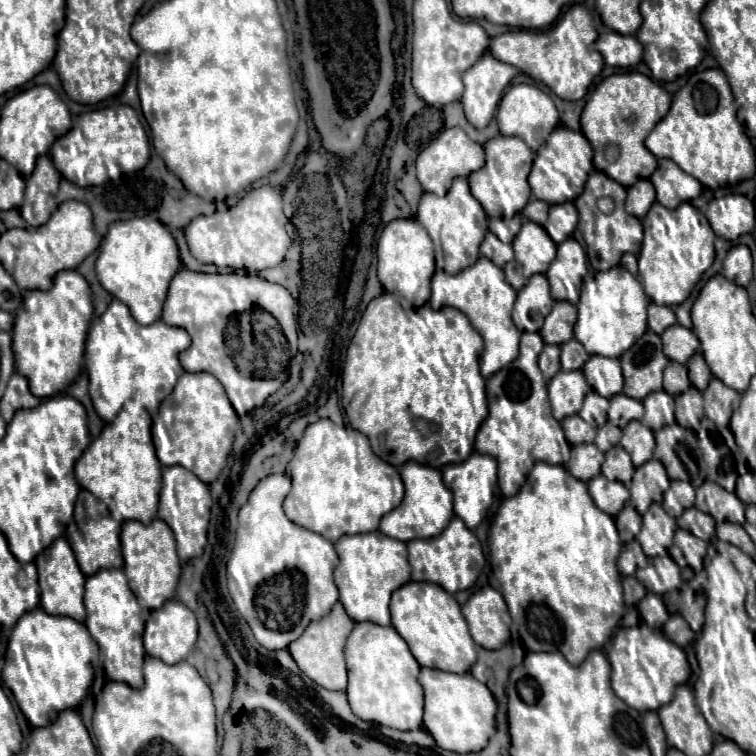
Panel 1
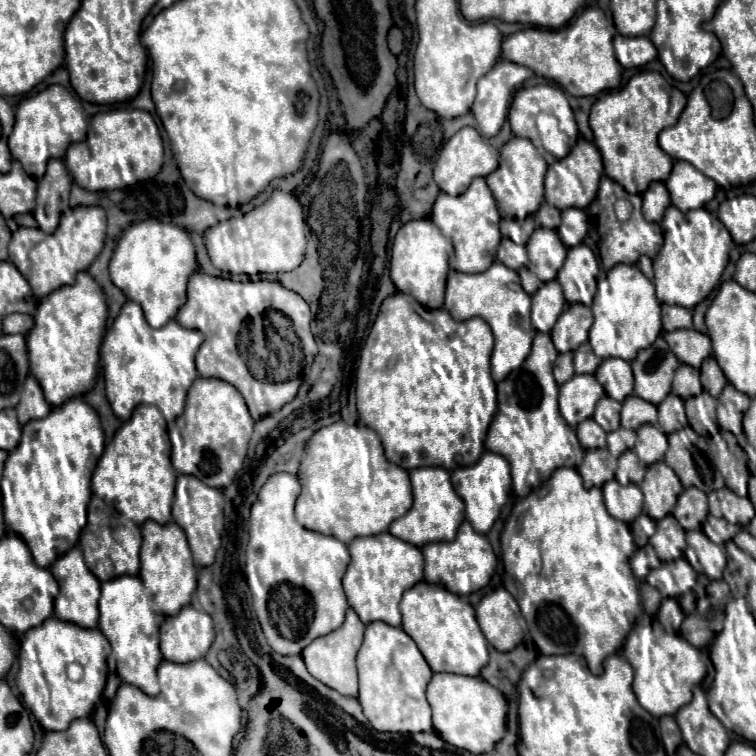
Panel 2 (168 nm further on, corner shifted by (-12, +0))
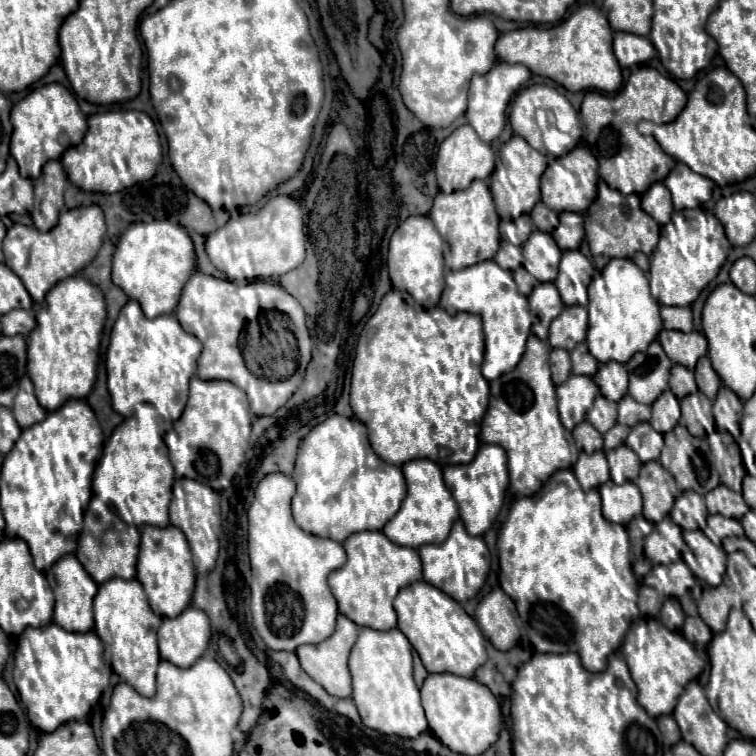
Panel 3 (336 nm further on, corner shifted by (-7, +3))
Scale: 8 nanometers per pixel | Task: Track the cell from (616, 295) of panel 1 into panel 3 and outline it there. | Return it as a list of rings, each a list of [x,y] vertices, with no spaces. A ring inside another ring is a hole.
[[[631,259],[609,261],[601,275],[609,293],[609,309],[601,309],[599,315],[591,315],[587,347],[599,363],[627,363],[635,353],[647,349],[647,345],[657,339],[663,327],[659,317],[659,303],[649,293],[649,281],[645,273]]]

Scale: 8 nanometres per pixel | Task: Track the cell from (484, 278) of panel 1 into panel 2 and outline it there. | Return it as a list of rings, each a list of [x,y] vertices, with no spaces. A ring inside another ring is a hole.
[[[494,262],[488,270],[478,274],[464,274],[450,270],[446,284],[446,300],[443,307],[452,314],[454,320],[466,320],[472,316],[488,322],[494,334],[494,352],[492,352],[492,378],[496,382],[504,380],[512,370],[520,368],[526,360],[534,328],[530,326],[530,296],[518,284],[520,276],[516,270],[506,268],[500,262]]]

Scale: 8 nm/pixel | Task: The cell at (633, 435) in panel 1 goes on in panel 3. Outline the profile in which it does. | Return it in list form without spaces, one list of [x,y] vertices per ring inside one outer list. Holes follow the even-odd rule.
[[[639,423],[631,429],[625,445],[637,453],[637,457],[647,463],[647,461],[657,461],[659,453],[663,449],[663,435],[651,429],[649,423]]]

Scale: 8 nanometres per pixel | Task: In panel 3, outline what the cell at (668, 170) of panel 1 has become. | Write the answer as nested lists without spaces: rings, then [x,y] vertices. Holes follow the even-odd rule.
[[[677,163],[663,181],[673,195],[675,209],[695,209],[711,199],[713,181],[691,171],[687,165]]]

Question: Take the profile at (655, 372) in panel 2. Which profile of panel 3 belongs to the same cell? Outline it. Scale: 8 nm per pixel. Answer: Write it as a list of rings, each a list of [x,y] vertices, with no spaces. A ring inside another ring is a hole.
[[[653,341],[645,353],[637,353],[627,363],[629,395],[639,403],[651,405],[659,397],[659,393],[667,389],[671,367],[673,363],[663,353],[659,341]]]

